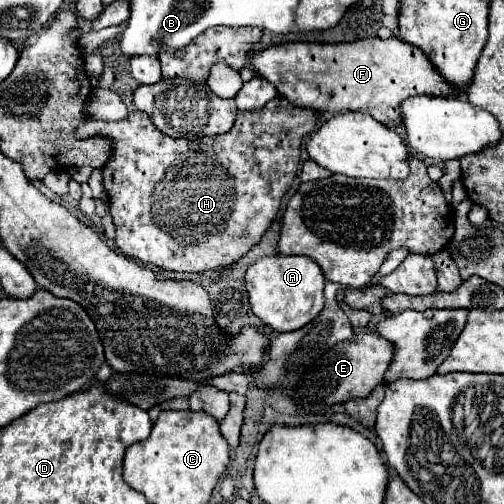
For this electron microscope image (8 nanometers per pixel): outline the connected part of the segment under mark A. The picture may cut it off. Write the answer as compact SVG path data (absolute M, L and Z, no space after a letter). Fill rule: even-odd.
M264 256L246 270L246 290L252 312L276 332L292 332L314 320L324 306L324 274L308 256Z

